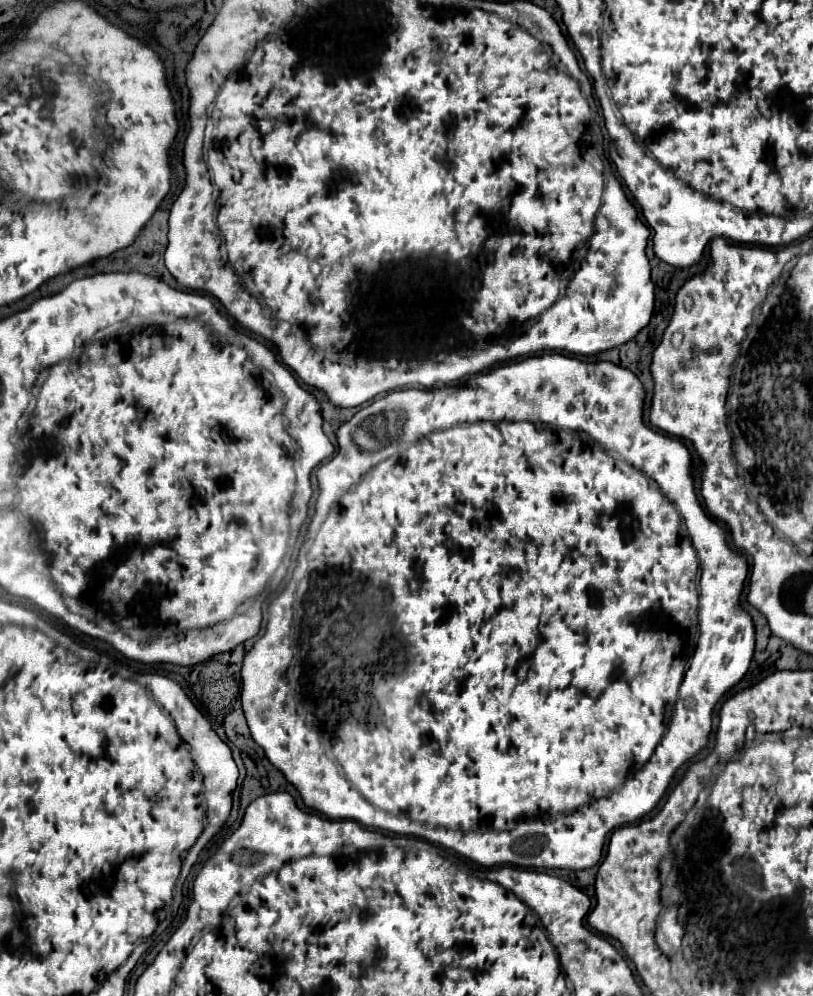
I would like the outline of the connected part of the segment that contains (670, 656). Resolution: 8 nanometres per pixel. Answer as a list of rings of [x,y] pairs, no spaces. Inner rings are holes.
[[[547,353],[547,355],[535,355],[535,357],[527,357],[527,359],[521,359],[521,361],[517,361],[517,363],[509,363],[509,365],[497,365],[497,367],[493,367],[493,369],[489,369],[489,373],[487,373],[487,371],[485,371],[485,373],[481,373],[481,375],[477,375],[477,377],[473,377],[473,379],[471,379],[471,381],[467,381],[467,383],[465,383],[465,387],[463,387],[463,385],[451,385],[451,387],[439,387],[439,389],[405,389],[405,391],[391,391],[391,393],[387,393],[387,395],[385,395],[385,397],[381,397],[381,399],[377,399],[377,401],[373,401],[373,403],[371,403],[371,405],[367,405],[367,407],[365,407],[365,409],[361,409],[361,411],[359,411],[359,413],[357,413],[357,415],[355,415],[355,417],[353,417],[353,419],[351,419],[351,421],[347,421],[347,423],[343,423],[343,425],[341,425],[341,429],[339,429],[339,431],[337,431],[337,439],[339,439],[339,453],[335,453],[335,455],[333,455],[333,457],[331,457],[331,459],[329,459],[329,461],[327,461],[327,463],[323,463],[323,465],[321,465],[321,467],[319,467],[319,471],[317,471],[317,481],[319,481],[319,497],[317,497],[317,511],[315,511],[315,513],[314,513],[314,515],[313,515],[313,517],[312,517],[312,519],[311,519],[311,521],[310,521],[310,523],[309,523],[309,525],[308,525],[308,531],[307,531],[307,534],[306,534],[306,536],[305,536],[305,539],[304,539],[304,541],[303,541],[303,544],[302,544],[302,545],[301,545],[301,547],[300,547],[300,549],[299,549],[299,553],[298,553],[298,555],[297,555],[297,558],[296,558],[296,560],[297,560],[297,565],[296,565],[296,568],[295,568],[295,569],[294,569],[294,572],[293,572],[293,575],[292,575],[292,578],[291,578],[291,579],[290,579],[290,581],[289,581],[289,582],[288,582],[288,584],[287,584],[287,585],[286,585],[286,587],[285,587],[285,588],[284,588],[284,590],[285,590],[285,591],[283,591],[283,593],[281,593],[281,594],[279,594],[279,595],[278,595],[278,596],[277,596],[277,597],[275,597],[275,598],[274,598],[274,599],[273,599],[273,600],[272,600],[272,602],[271,602],[271,607],[269,607],[269,623],[267,623],[267,631],[265,631],[265,635],[263,635],[263,637],[261,637],[261,639],[257,639],[257,641],[255,641],[255,645],[253,645],[253,649],[251,649],[251,651],[249,651],[249,653],[247,653],[247,655],[245,655],[245,661],[243,661],[243,669],[241,669],[241,677],[243,677],[243,686],[242,686],[242,691],[241,691],[241,702],[242,702],[242,708],[243,708],[243,712],[244,712],[244,715],[245,715],[245,717],[247,717],[247,725],[248,725],[248,727],[249,727],[249,731],[251,731],[251,735],[253,735],[253,739],[255,739],[255,743],[257,743],[257,745],[259,745],[259,747],[263,747],[263,749],[265,749],[265,755],[267,755],[267,759],[269,759],[269,761],[271,761],[271,763],[273,763],[273,765],[275,765],[275,767],[277,767],[277,769],[279,769],[279,771],[281,771],[281,773],[283,773],[283,775],[285,775],[285,777],[287,777],[287,781],[291,781],[291,783],[293,783],[293,785],[295,785],[295,787],[297,787],[297,789],[299,789],[299,793],[301,793],[301,797],[303,797],[303,801],[305,801],[305,805],[307,805],[307,807],[313,807],[313,809],[317,809],[317,811],[321,811],[321,813],[322,813],[322,814],[323,814],[323,815],[324,815],[324,816],[327,816],[327,817],[328,817],[328,818],[331,818],[331,819],[341,819],[341,817],[339,817],[339,813],[343,813],[343,819],[351,819],[351,821],[357,821],[357,823],[361,823],[361,825],[365,825],[365,827],[377,827],[377,829],[385,829],[385,831],[389,831],[389,832],[391,832],[391,833],[396,833],[396,834],[399,834],[399,835],[413,835],[413,836],[415,836],[415,837],[423,837],[423,839],[427,839],[427,841],[433,841],[433,843],[439,843],[439,845],[443,845],[443,847],[447,847],[447,849],[453,849],[453,851],[457,851],[457,853],[461,853],[461,855],[463,855],[463,857],[467,857],[467,859],[471,859],[471,861],[475,861],[475,863],[479,863],[479,865],[485,865],[485,867],[495,867],[495,865],[513,865],[513,867],[523,867],[523,869],[571,869],[571,871],[579,871],[579,869],[589,869],[589,867],[593,867],[593,865],[595,865],[595,863],[597,863],[597,861],[599,861],[599,857],[601,857],[601,847],[603,847],[603,839],[605,839],[605,837],[607,837],[607,833],[609,833],[609,831],[613,831],[613,829],[617,829],[617,827],[623,827],[623,825],[629,825],[629,823],[633,823],[633,821],[637,821],[637,819],[641,819],[641,817],[643,817],[643,815],[645,815],[645,813],[649,813],[649,811],[651,811],[651,809],[653,809],[653,807],[655,807],[655,805],[657,805],[657,803],[659,803],[659,799],[661,799],[661,797],[663,797],[663,793],[665,793],[665,791],[667,791],[667,787],[669,787],[669,781],[671,781],[671,777],[673,777],[673,773],[675,773],[675,771],[677,771],[677,769],[679,769],[679,765],[681,765],[681,763],[685,763],[685,761],[687,761],[687,759],[691,759],[691,757],[693,757],[693,755],[697,755],[697,753],[699,753],[699,751],[701,751],[701,749],[703,749],[703,747],[705,747],[705,745],[707,745],[707,737],[709,737],[709,731],[711,731],[711,711],[713,711],[713,707],[715,707],[715,703],[717,703],[717,701],[719,701],[719,697],[721,697],[721,695],[723,695],[723,693],[725,693],[725,691],[727,691],[727,689],[729,689],[729,687],[733,687],[733,685],[735,685],[735,683],[737,683],[737,681],[739,681],[739,679],[741,679],[741,677],[743,677],[743,675],[745,675],[745,673],[747,673],[747,669],[749,669],[749,663],[751,663],[751,657],[753,657],[753,649],[755,649],[755,629],[753,629],[753,621],[751,621],[751,617],[749,617],[749,615],[747,615],[747,613],[745,613],[745,611],[743,611],[743,609],[741,609],[741,605],[739,605],[739,597],[741,597],[741,591],[743,591],[743,583],[745,583],[745,579],[747,579],[747,561],[745,561],[745,557],[743,557],[743,555],[739,555],[739,553],[737,553],[737,551],[733,551],[733,549],[731,549],[731,547],[729,547],[729,545],[727,545],[727,541],[725,541],[725,531],[723,531],[723,529],[721,529],[721,527],[719,527],[719,525],[717,525],[717,523],[713,523],[713,519],[709,519],[709,517],[707,517],[707,515],[705,515],[705,511],[703,511],[703,507],[701,507],[701,505],[699,505],[699,499],[697,499],[697,495],[695,495],[695,489],[693,489],[693,479],[691,479],[691,473],[689,473],[689,469],[691,469],[691,455],[689,455],[689,449],[687,449],[687,447],[685,447],[685,443],[683,443],[683,441],[681,441],[681,439],[675,439],[675,437],[669,437],[669,435],[664,435],[664,434],[663,434],[663,433],[661,433],[661,432],[659,432],[659,431],[656,431],[656,430],[654,430],[654,429],[649,429],[649,427],[645,427],[645,425],[643,425],[643,421],[641,421],[641,415],[643,415],[643,395],[645,395],[645,393],[643,393],[643,385],[641,385],[641,381],[639,381],[639,379],[637,379],[637,377],[635,377],[635,375],[633,375],[633,373],[631,373],[631,371],[629,371],[629,369],[623,369],[623,367],[619,367],[619,365],[613,365],[613,363],[609,363],[609,361],[601,361],[601,363],[585,363],[585,361],[579,361],[579,359],[575,359],[575,357],[567,357],[567,355],[561,355],[561,353]],[[393,429],[395,429],[395,431],[397,431],[397,435],[399,435],[399,437],[395,437],[395,439],[393,439],[393,441],[395,441],[395,443],[397,443],[397,445],[399,445],[399,451],[397,451],[397,453],[393,453],[393,449],[391,449],[391,431],[393,431]],[[697,567],[699,567],[699,641],[697,641],[697,645],[695,645],[695,653],[693,653],[693,657],[691,657],[691,663],[689,663],[689,669],[687,669],[687,673],[685,673],[685,655],[687,655],[687,643],[689,643],[689,637],[693,637],[693,633],[689,633],[689,631],[695,631],[695,625],[697,625],[697,619],[695,619],[695,615],[697,615],[697,583],[695,583],[695,579],[697,579]],[[299,603],[301,603],[301,615],[299,615],[299,619],[297,619],[297,615],[295,615],[295,619],[294,619],[294,607],[295,607],[295,606],[296,606],[296,605],[297,605],[297,604],[299,604]],[[294,651],[295,651],[295,661],[293,661],[293,683],[295,683],[295,691],[297,691],[297,695],[299,695],[299,703],[301,703],[301,709],[303,709],[303,717],[305,717],[305,721],[307,721],[307,725],[311,725],[311,727],[313,727],[313,729],[309,729],[309,727],[307,727],[307,725],[305,725],[305,721],[303,721],[303,719],[301,719],[301,717],[299,717],[299,715],[297,715],[297,709],[296,709],[296,706],[297,706],[297,701],[296,701],[296,699],[295,699],[295,696],[294,696],[294,695],[295,695],[295,692],[294,692],[294,690],[293,690],[293,688],[292,688],[292,687],[289,687],[289,679],[287,679],[287,673],[285,673],[285,671],[287,671],[287,669],[288,669],[288,667],[289,667],[289,666],[290,666],[290,664],[291,664],[291,661],[292,661],[292,659],[293,659],[293,657],[294,657]],[[322,737],[323,737],[323,739],[326,739],[326,740],[327,740],[327,741],[326,741],[326,743],[328,743],[328,742],[329,742],[329,743],[331,743],[331,746],[330,746],[330,744],[326,744],[326,745],[325,745],[325,744],[324,744],[324,746],[323,746],[323,745],[321,745],[321,739],[322,739]]]

